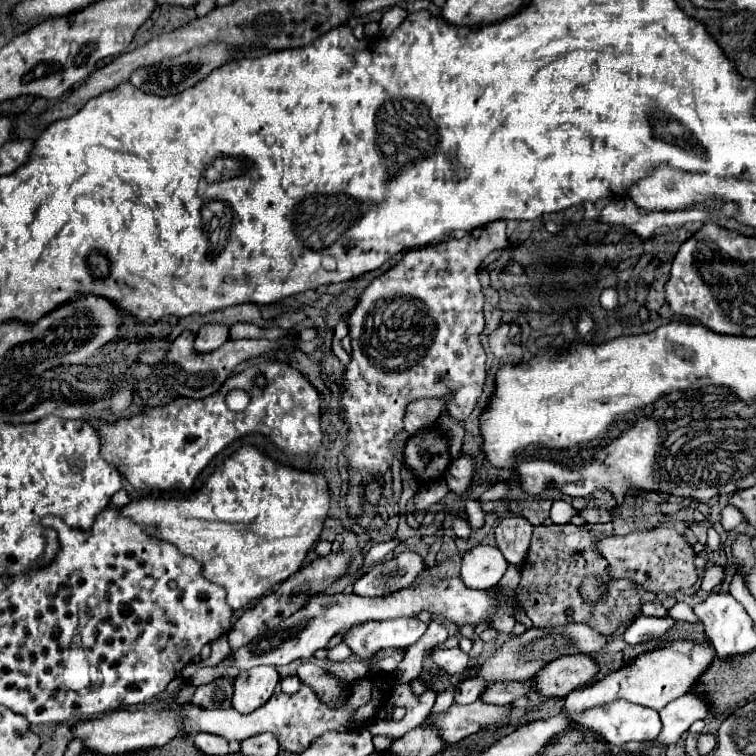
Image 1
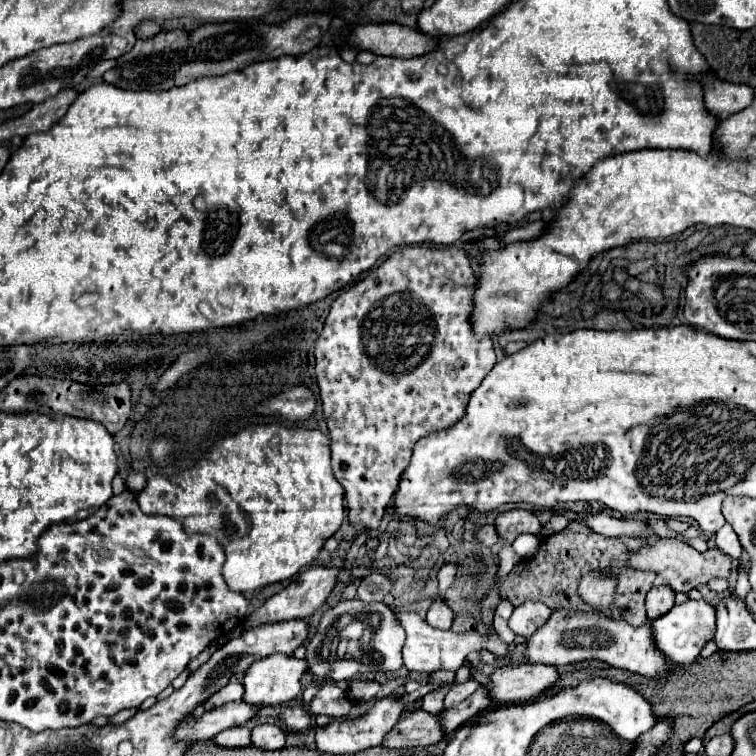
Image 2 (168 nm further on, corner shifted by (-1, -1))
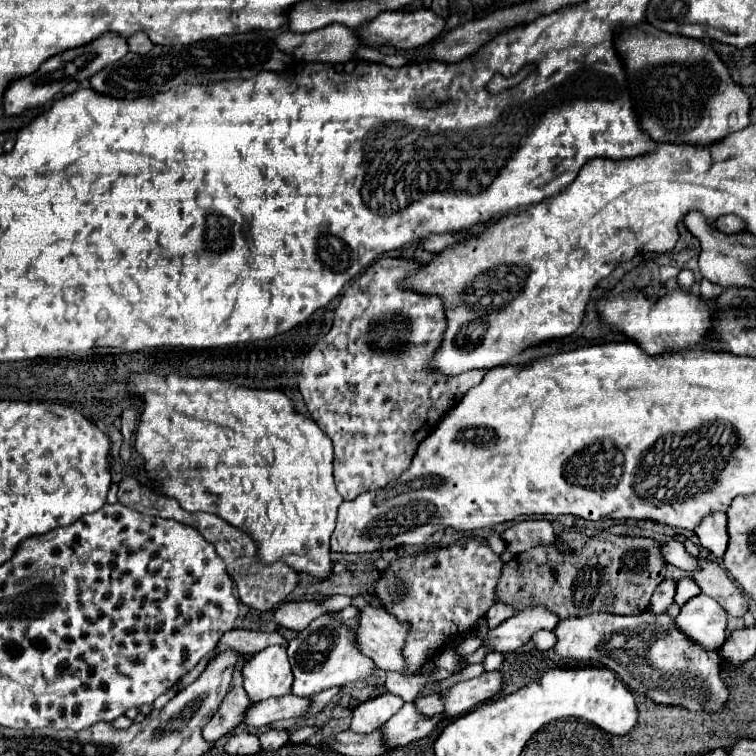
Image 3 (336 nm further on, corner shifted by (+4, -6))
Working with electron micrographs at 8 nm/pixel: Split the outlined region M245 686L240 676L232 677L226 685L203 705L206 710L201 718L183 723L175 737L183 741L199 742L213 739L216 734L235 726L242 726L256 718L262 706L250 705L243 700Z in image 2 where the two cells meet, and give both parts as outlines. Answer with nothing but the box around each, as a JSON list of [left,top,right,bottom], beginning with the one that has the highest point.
[[203,676,245,712],[175,700,262,742]]

